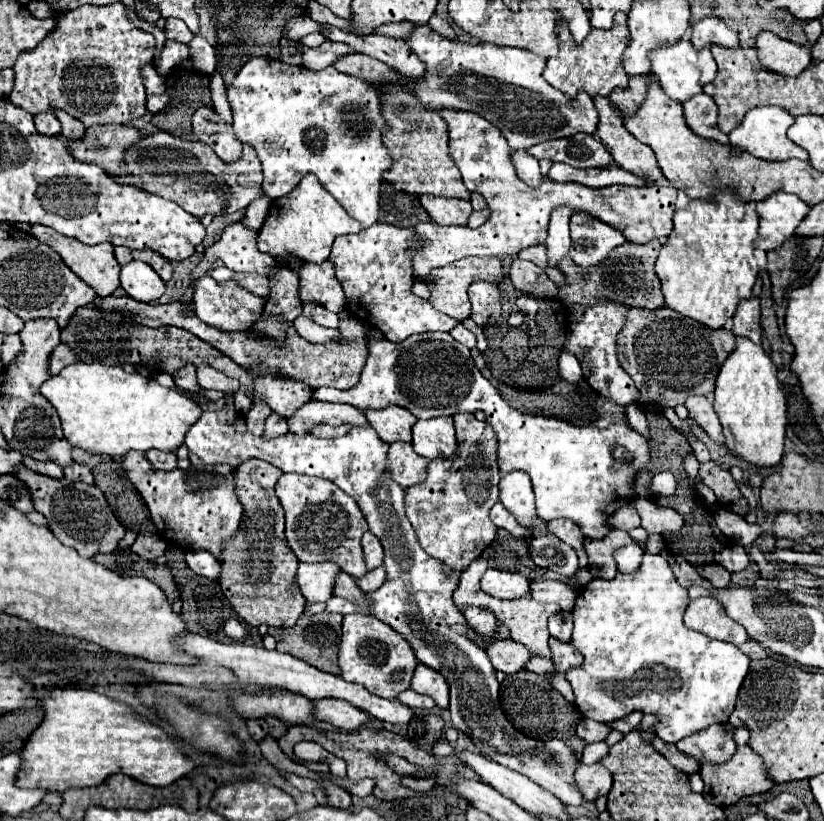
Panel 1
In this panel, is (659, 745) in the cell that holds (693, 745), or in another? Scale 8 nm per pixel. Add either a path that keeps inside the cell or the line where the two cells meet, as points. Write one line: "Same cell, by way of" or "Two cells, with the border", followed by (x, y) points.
Two cells, with the border (675, 743), (675, 746), (681, 752), (693, 756), (700, 763)

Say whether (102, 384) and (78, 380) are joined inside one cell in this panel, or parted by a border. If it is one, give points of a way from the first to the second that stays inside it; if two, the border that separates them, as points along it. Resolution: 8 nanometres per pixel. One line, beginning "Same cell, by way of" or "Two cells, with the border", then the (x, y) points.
Same cell, by way of (90, 382)

